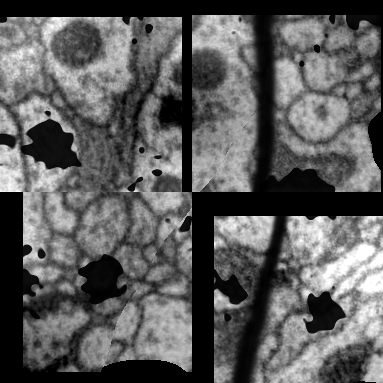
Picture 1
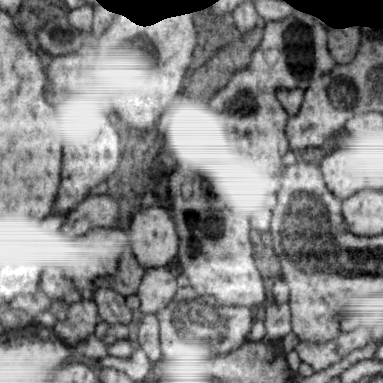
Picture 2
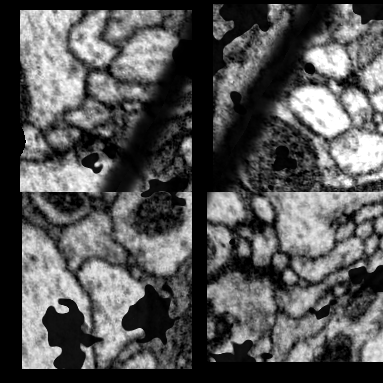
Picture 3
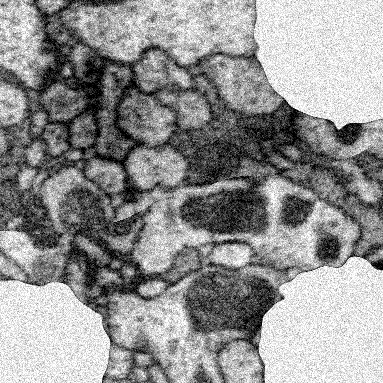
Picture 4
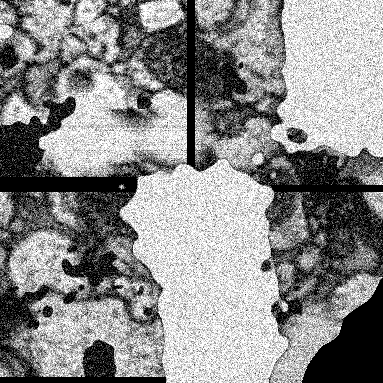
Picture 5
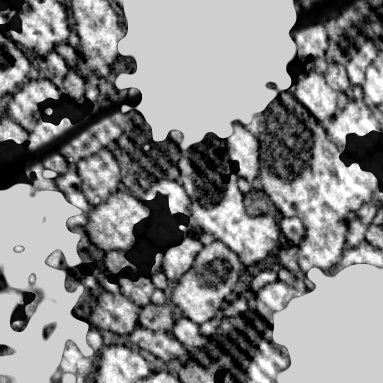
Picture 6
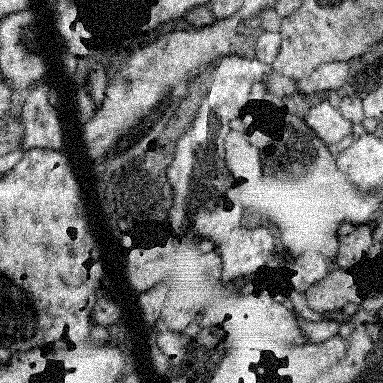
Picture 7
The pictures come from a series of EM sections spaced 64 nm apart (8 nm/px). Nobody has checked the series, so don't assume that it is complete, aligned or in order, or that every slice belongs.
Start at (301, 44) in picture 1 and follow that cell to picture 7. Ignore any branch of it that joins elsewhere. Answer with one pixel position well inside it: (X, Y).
(330, 76)

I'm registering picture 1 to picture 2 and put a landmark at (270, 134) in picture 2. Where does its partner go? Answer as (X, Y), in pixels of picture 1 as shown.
(238, 95)

